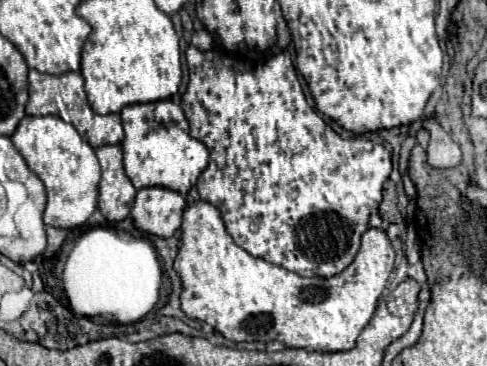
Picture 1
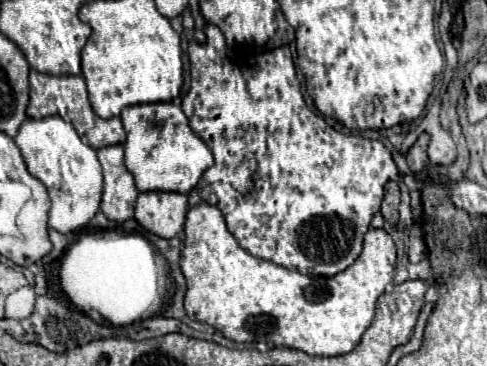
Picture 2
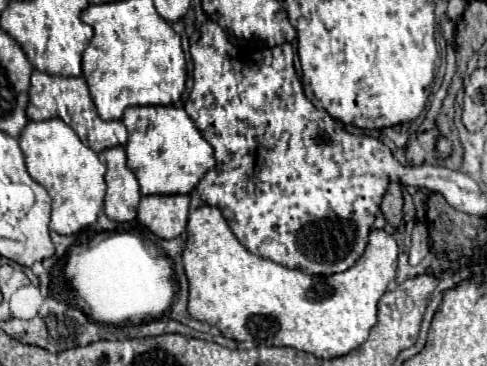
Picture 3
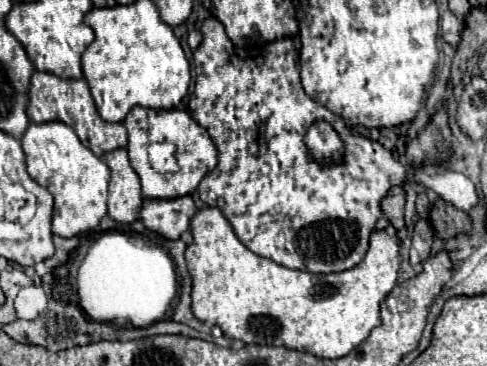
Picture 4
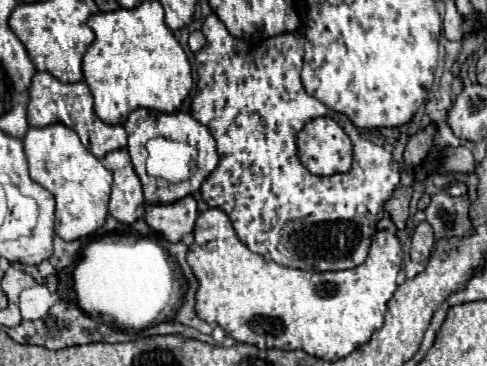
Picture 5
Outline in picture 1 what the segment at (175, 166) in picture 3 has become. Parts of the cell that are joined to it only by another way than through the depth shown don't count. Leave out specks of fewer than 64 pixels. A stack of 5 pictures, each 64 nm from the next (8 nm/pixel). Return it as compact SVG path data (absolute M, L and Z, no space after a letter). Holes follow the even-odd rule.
M160 100L150 104L124 106L120 116L126 134L120 144L124 152L124 168L134 188L140 190L160 186L186 196L188 190L196 184L202 170L208 166L210 152L200 140L190 136L188 120L182 108L172 100Z

